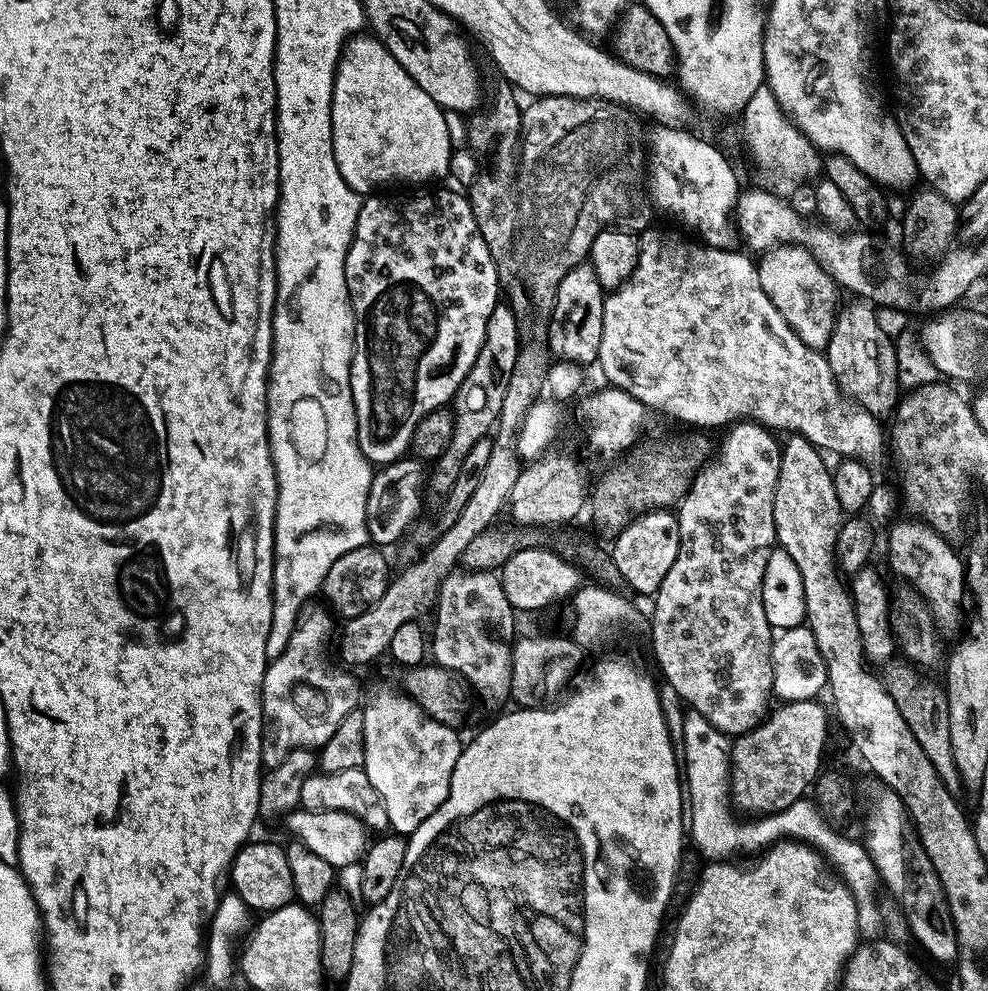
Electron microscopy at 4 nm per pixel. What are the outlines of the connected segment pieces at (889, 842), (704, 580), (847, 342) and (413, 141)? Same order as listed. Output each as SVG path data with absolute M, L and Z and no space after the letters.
M878 788L868 804L868 813L862 816L862 843L868 849L870 858L878 870L881 885L886 892L888 888L889 894L900 903L911 939L916 939L936 959L955 961L956 931L950 906L944 897L942 882L934 866L930 866L930 858L926 858L926 850L922 850L915 831L910 830L910 817L904 809L902 798L898 798L893 788Z
M736 422L725 432L728 433L725 434L724 441L720 444L720 453L712 461L709 459L696 473L687 494L680 500L675 509L678 518L678 534L680 535L678 558L674 558L674 566L670 566L666 578L662 578L662 586L658 586L654 597L656 605L653 606L652 610L650 609L652 623L650 644L652 644L653 654L656 655L656 664L664 674L663 681L674 686L683 703L691 711L702 714L702 718L709 720L719 732L735 738L741 736L743 732L757 728L769 715L768 703L774 700L772 689L772 637L774 629L766 622L766 610L762 606L762 578L766 574L766 562L770 558L773 548L777 547L778 544L776 527L774 526L774 494L778 486L782 444L779 439L776 441L772 437L775 435L759 422Z
M859 298L839 309L826 349L828 365L840 391L852 401L861 404L870 415L891 417L902 399L896 345L893 337L876 321L877 309Z
M364 34L353 35L341 49L340 61L336 63L336 77L332 87L332 145L334 146L334 158L338 162L338 170L342 174L342 178L354 191L361 194L372 194L383 189L380 188L383 184L392 184L395 180L400 184L412 184L408 186L420 186L423 185L420 184L423 180L428 180L431 176L447 177L454 149L451 146L450 132L447 130L445 109L440 108L438 102L434 102L434 98L430 98L430 94L426 94L426 90L422 90L422 86L418 86L418 82L414 82L414 78L410 78L410 74L406 74L406 70L402 70L398 58L394 58L394 54L390 54L390 50L381 40L376 39L372 34L362 35Z

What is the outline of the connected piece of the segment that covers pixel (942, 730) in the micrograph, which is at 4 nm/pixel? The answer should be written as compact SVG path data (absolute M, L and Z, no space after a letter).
M896 656L885 663L884 681L887 692L894 698L898 710L910 726L911 733L918 739L918 744L925 751L927 758L934 764L943 784L953 794L961 789L960 775L954 766L953 751L950 750L950 720L948 718L948 699L945 698L943 687L936 681L919 684L920 678L915 670L917 667L907 659Z

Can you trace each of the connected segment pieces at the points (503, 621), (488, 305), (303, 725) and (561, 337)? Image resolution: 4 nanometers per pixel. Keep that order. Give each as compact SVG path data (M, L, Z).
M460 566L453 570L440 584L434 609L436 621L430 628L430 656L441 668L449 668L464 677L484 698L490 707L509 703L511 697L512 647L517 639L516 616L511 602L500 585L499 575L492 570L473 570L467 566Z
M436 188L433 192L420 192L424 190L412 190L409 196L380 196L384 194L372 194L361 203L360 213L358 214L358 222L356 229L352 235L352 244L348 248L346 254L346 286L348 287L348 297L352 299L352 309L356 315L356 350L352 353L352 369L350 370L350 386L352 387L352 397L354 398L354 406L356 407L356 425L358 426L358 434L356 437L360 442L360 449L364 457L374 466L383 466L401 459L411 449L412 435L418 426L418 422L422 422L422 418L426 414L430 414L436 408L445 407L455 397L458 386L466 378L466 374L470 372L470 366L474 366L474 358L478 358L478 350L482 350L482 342L486 338L486 322L490 322L490 310L494 310L494 306L501 299L502 289L500 287L500 275L496 269L494 258L490 258L490 250L486 250L486 238L482 238L482 234L478 230L478 222L474 222L474 214L472 213L472 203L468 200L467 195L463 191L452 188Z
M315 602L302 606L294 634L290 642L286 642L286 650L282 650L282 654L275 657L264 671L262 764L265 769L278 766L285 754L299 748L323 748L326 742L330 742L330 738L334 738L338 722L342 722L342 718L346 718L346 714L357 707L359 682L347 672L347 667L339 668L328 657L333 613L325 608Z
M591 263L579 264L559 283L555 308L548 321L549 353L557 359L587 364L599 357L602 338L602 310L605 289L597 282Z

